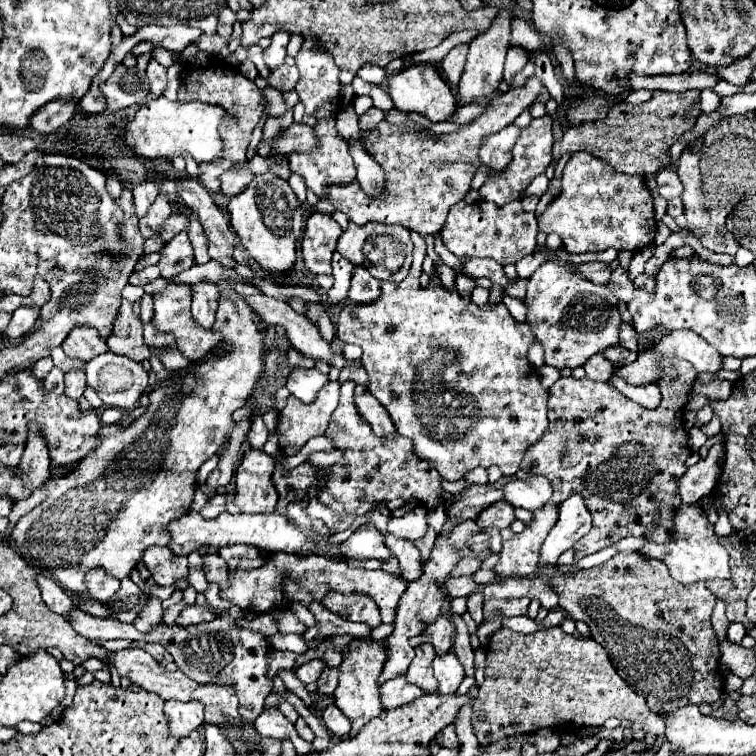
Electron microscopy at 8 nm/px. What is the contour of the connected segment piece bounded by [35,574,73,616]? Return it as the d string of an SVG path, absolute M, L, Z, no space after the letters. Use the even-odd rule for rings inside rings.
M41 574L35 578L35 582L37 582L37 586L41 590L41 598L49 606L49 610L65 616L65 610L73 608L73 602L71 602L69 594L57 582L53 582L51 578L41 576Z

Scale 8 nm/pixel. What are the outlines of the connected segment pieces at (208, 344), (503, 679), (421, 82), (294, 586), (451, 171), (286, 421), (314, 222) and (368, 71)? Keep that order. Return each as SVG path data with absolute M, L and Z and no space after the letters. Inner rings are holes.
M169 284L163 292L159 294L153 294L153 302L155 302L155 316L153 316L153 326L161 332L171 332L175 334L175 340L177 340L177 346L179 346L179 352L189 358L189 360L199 360L203 358L207 352L211 352L217 344L219 344L219 338L217 334L213 334L211 330L203 330L199 328L193 318L191 318L191 312L189 312L189 306L191 306L191 290L187 284Z
M559 626L533 634L501 628L491 636L485 682L479 686L471 716L473 732L481 746L539 728L603 726L607 718L639 720L647 734L657 738L665 734L663 718L651 712L645 698L617 674L607 652L595 640L569 636Z
M411 64L405 66L401 72L393 74L393 78L389 80L389 96L397 110L417 112L431 122L447 122L459 108L451 88L443 82L439 70L431 64Z
M285 552L269 554L261 568L253 570L235 570L235 580L229 577L229 567L217 553L207 554L202 564L205 577L209 583L220 586L220 596L231 600L245 612L269 614L291 608L291 604L303 604L309 608L311 600L321 602L329 592L341 594L365 594L373 598L381 610L381 620L385 624L395 620L395 610L401 594L407 590L407 582L401 576L393 576L385 570L365 570L359 566L341 564L335 560L327 560L323 556L293 556Z
M531 76L525 86L511 88L509 92L491 98L489 110L485 110L485 114L481 114L467 128L453 134L441 134L437 142L433 142L433 138L431 142L421 142L417 134L401 134L401 130L393 130L393 126L389 126L385 120L379 122L373 132L363 132L363 136L369 154L381 164L387 174L387 196L369 198L363 194L357 182L353 182L345 188L333 186L333 190L329 190L329 200L335 202L335 210L341 210L357 226L363 226L367 222L383 222L401 224L409 230L419 232L421 236L437 234L445 224L449 208L457 204L469 190L475 166L481 162L477 158L477 146L481 138L513 124L513 120L527 106L537 102L539 90L541 80Z
M327 382L315 402L303 404L297 398L289 396L287 406L279 412L277 420L277 438L283 454L297 454L305 442L313 436L321 436L327 430L329 418L339 402L339 382Z
M315 212L309 216L301 244L303 260L309 272L331 274L331 256L341 232L341 226L331 218L331 214Z
M369 64L369 66L363 66L363 68L361 68L359 78L363 78L363 80L369 82L369 84L377 84L377 86L381 86L381 84L385 82L385 74L387 74L385 68Z

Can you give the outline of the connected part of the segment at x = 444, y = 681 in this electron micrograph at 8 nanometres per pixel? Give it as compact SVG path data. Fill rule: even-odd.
M453 652L435 656L433 670L435 670L435 678L439 680L439 694L455 694L461 680L465 678L463 666Z

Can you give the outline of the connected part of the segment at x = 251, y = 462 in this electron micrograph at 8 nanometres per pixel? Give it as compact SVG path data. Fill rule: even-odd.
M249 448L243 454L241 464L235 474L235 504L241 512L257 514L257 512L273 512L277 504L277 492L271 484L271 474L275 468L275 460L267 456L263 450Z

